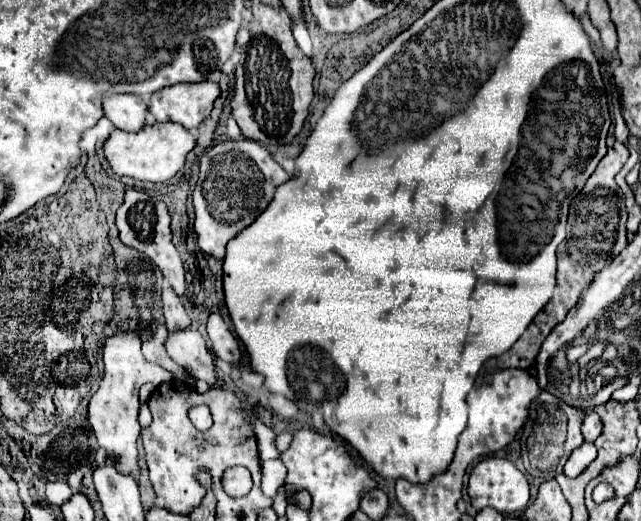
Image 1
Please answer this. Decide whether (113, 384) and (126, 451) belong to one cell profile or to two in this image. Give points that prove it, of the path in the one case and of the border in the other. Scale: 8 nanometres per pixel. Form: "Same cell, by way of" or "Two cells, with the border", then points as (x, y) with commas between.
Same cell, by way of (124, 418)

